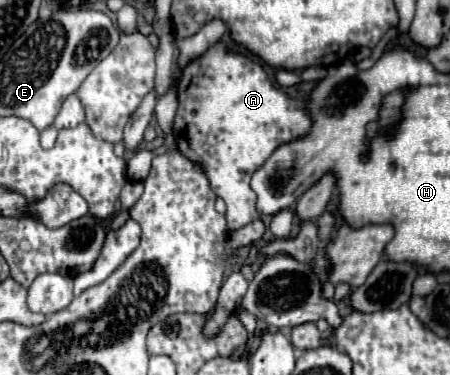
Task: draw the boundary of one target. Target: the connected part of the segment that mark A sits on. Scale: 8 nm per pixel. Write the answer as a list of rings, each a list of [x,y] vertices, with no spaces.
[[[215,43],[205,55],[199,59],[193,59],[179,81],[179,111],[175,117],[175,131],[177,131],[177,147],[179,151],[199,163],[211,183],[211,189],[215,195],[219,195],[227,205],[227,225],[229,229],[239,229],[255,219],[259,219],[259,213],[255,209],[255,193],[249,187],[251,175],[259,165],[265,163],[269,153],[277,149],[277,145],[283,145],[285,141],[291,141],[293,137],[301,137],[309,133],[311,121],[305,115],[303,109],[295,107],[291,109],[291,99],[281,89],[273,87],[267,73],[259,63],[253,63],[245,55],[227,53],[221,43]]]

